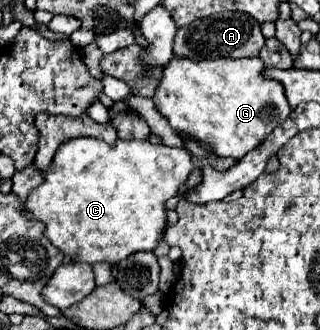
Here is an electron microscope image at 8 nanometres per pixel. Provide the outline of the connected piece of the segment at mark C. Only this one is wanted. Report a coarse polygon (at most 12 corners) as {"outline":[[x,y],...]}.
{"outline":[[63,141],[23,213],[73,261],[153,251],[187,149]]}

